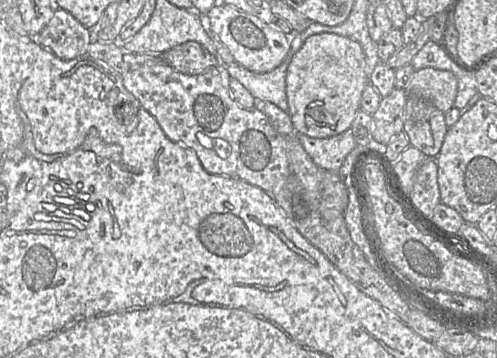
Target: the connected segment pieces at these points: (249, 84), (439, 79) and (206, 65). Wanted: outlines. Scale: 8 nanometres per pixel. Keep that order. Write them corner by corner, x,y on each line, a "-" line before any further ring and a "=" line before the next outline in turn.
287,62
268,73
251,72
236,63
228,65
226,69
230,77
240,82
256,101
269,102
287,112
=
424,68
416,70
403,89
408,94
427,99
445,113
453,108
457,95
457,80
451,72
=
188,41
162,55
162,61
175,71
188,75
201,75
220,65
218,59
203,45

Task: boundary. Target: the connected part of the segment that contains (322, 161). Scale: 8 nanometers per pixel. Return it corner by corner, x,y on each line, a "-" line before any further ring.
350,130
329,138
311,138
300,134
297,138
313,162
331,172
339,172
346,157
357,146

